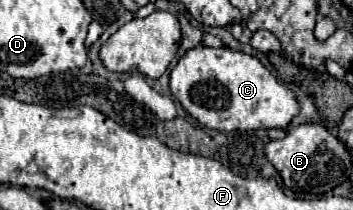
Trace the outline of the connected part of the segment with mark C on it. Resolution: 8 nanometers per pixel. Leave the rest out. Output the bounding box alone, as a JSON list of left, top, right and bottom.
[169,47,299,131]

